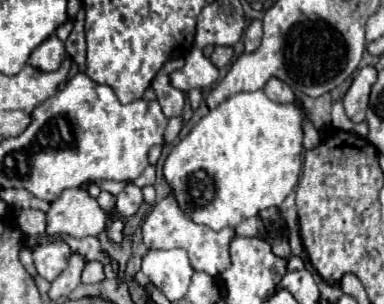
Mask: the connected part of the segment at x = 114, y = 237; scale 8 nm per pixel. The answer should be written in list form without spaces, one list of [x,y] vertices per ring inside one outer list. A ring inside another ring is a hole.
[[[114,219],[114,221],[106,227],[106,235],[108,235],[110,243],[120,245],[122,239],[124,239],[124,223],[122,223],[122,219]]]

